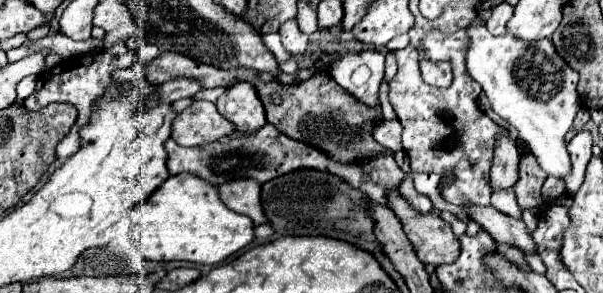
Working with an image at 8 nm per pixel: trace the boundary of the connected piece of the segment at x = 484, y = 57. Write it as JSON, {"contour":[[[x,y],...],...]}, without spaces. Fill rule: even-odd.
{"contour":[[[479,16],[467,26],[467,38],[467,74],[481,84],[491,108],[519,130],[519,140],[527,144],[539,166],[551,176],[565,178],[571,172],[565,134],[581,108],[579,94],[575,94],[579,74],[555,54],[551,40],[545,38],[535,46],[527,46],[527,42],[519,42],[509,34],[491,36]]]}

